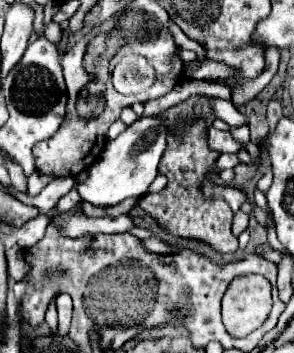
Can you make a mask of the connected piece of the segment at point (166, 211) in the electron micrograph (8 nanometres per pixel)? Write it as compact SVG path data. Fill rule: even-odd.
M198 119L194 123L182 123L180 127L170 129L166 137L166 155L162 155L162 161L158 165L158 173L166 175L168 183L166 187L156 195L144 195L140 197L138 205L152 217L156 223L170 235L184 237L184 239L196 239L208 243L218 253L234 253L238 249L238 239L232 235L232 209L228 203L220 197L206 197L202 193L202 185L210 181L208 177L220 175L220 169L216 167L216 161L220 153L212 151L206 143L208 139L208 125L204 119Z

